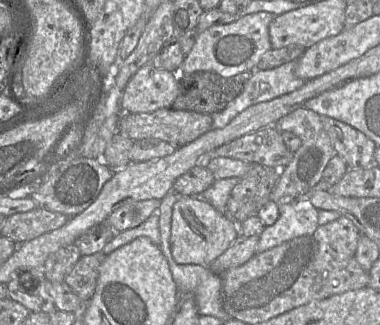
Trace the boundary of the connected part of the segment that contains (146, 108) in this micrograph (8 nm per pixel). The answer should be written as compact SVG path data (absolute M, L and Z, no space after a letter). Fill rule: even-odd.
M146 64L124 88L120 100L121 113L150 113L171 108L178 94L177 73Z

